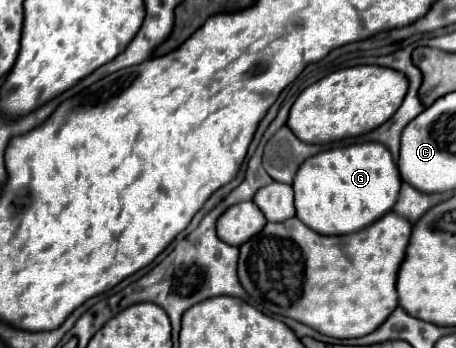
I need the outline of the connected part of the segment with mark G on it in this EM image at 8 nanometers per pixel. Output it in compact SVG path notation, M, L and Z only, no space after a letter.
M363 142L325 150L305 160L295 174L297 218L319 234L353 234L387 214L397 202L399 188L399 170L383 144Z

